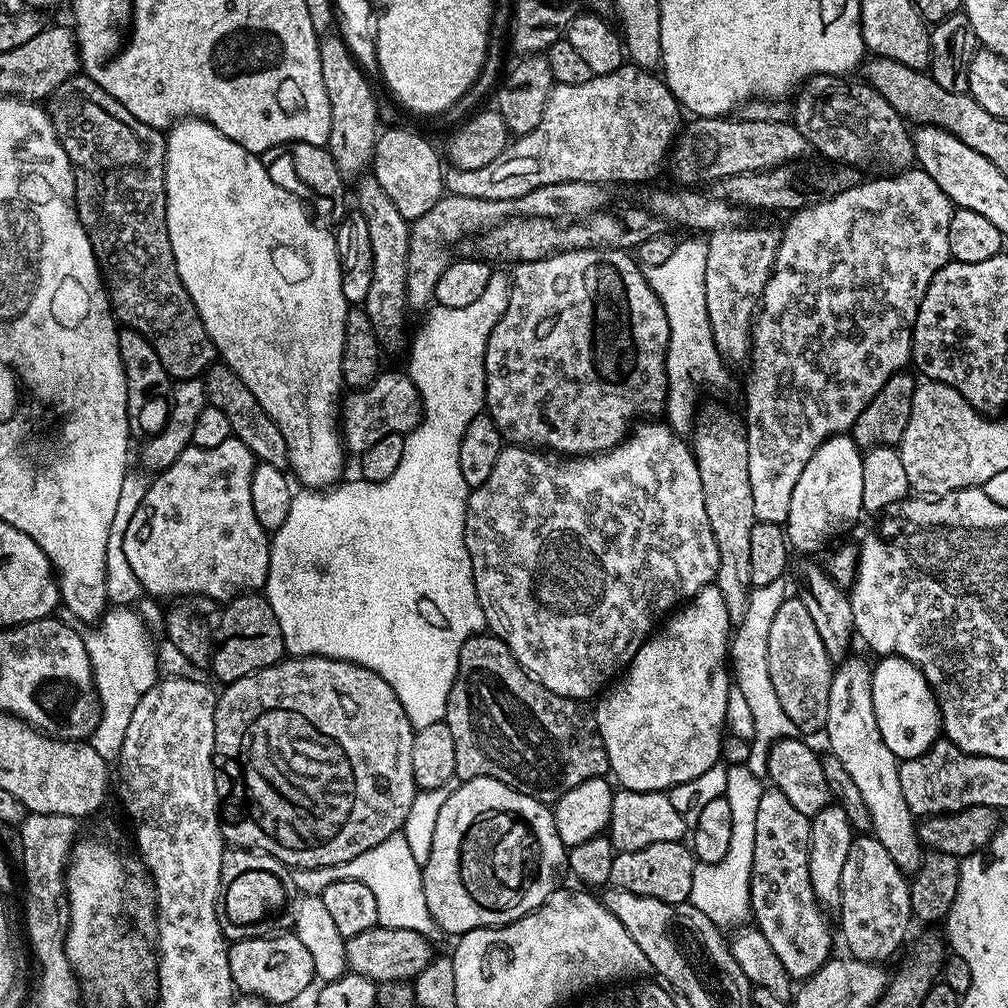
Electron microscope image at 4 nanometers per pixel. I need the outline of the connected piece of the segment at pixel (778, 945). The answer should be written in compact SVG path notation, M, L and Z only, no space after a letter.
M769 787L763 794L762 798L758 798L758 814L754 822L754 862L752 863L752 881L750 882L750 898L752 899L751 919L754 921L755 927L760 929L760 933L766 938L766 942L770 942L770 946L774 949L774 954L778 954L778 962L782 962L782 966L786 966L788 975L793 981L803 982L817 972L817 970L829 960L833 955L832 952L832 932L834 936L834 928L828 925L825 909L816 901L814 894L814 886L810 886L810 870L808 869L808 855L810 854L810 830L812 829L812 821L806 814L799 812L791 802L786 799L786 794L782 794L777 788Z

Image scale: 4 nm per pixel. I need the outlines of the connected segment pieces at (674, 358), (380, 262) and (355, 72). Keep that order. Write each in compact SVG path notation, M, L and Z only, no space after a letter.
M677 243L674 254L670 254L667 262L662 266L650 266L646 269L648 285L654 290L654 294L662 302L666 310L666 318L670 326L668 335L668 356L664 359L664 365L668 371L668 397L664 403L666 423L677 436L687 437L691 433L697 419L696 408L696 384L716 384L728 376L729 369L725 361L720 359L720 351L716 349L716 343L710 330L710 318L706 314L706 258L708 249L703 243L683 244Z
M364 174L355 181L356 204L358 215L366 218L366 230L370 230L370 254L374 254L374 278L370 278L370 294L366 294L363 307L374 326L374 334L378 334L381 349L396 348L404 340L404 327L408 324L410 309L408 295L406 294L406 278L408 277L408 251L410 250L410 234L412 233L410 221L402 218L394 207L394 202L386 195L386 190L378 186L378 178Z
M325 35L320 40L322 86L326 86L326 98L330 102L330 138L326 147L340 173L346 178L356 178L372 163L378 135L376 96L372 93L368 76L349 52L345 37L332 35Z

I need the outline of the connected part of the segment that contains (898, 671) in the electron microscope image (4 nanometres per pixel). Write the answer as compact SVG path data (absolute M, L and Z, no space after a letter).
M880 656L877 661L872 670L872 697L874 718L878 718L882 742L890 746L896 759L901 762L918 758L942 736L936 696L914 662L901 656Z

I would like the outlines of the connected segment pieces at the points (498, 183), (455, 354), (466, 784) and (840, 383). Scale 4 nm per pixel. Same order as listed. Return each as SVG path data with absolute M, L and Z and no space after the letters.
M626 62L618 70L614 70L610 74L602 74L601 76L593 76L590 82L578 82L578 86L566 86L565 84L553 83L550 90L550 98L546 98L546 110L542 110L542 122L538 122L538 126L534 126L534 130L530 130L530 134L515 137L509 143L508 147L502 150L498 158L494 158L488 166L479 167L478 170L460 169L449 167L444 174L444 190L445 193L454 196L465 196L466 198L482 198L483 200L516 200L522 194L530 194L530 190L538 190L538 186L550 186L558 182L590 182L591 184L603 184L605 186L614 183L620 184L623 180L648 180L656 172L656 167L660 163L669 159L674 141L677 139L678 133L682 128L682 120L680 124L680 112L682 113L682 105L676 99L674 93L668 89L668 85L664 83L659 75L653 74L647 68L637 68L635 64Z
M496 270L486 290L471 306L427 309L424 325L412 340L412 357L406 365L424 403L424 418L414 434L404 436L398 470L386 482L353 478L327 490L297 491L286 522L270 536L270 599L278 626L282 626L285 653L325 656L372 670L390 684L416 730L443 721L448 695L460 668L462 646L466 638L483 633L486 628L464 541L470 489L466 478L462 478L462 466L458 466L458 450L465 427L486 408L486 342L506 310L509 287L509 277Z
M489 776L466 780L458 787L458 790L455 790L454 794L450 794L450 798L443 803L438 813L438 822L434 829L433 846L430 847L429 860L422 866L426 906L434 918L437 929L441 933L453 932L453 937L456 938L463 936L465 932L469 932L475 928L495 928L502 924L509 924L518 918L522 918L527 912L532 912L536 908L539 908L541 904L546 902L546 898L551 892L557 891L556 875L559 874L560 868L562 872L565 864L566 849L562 838L558 838L558 830L554 826L552 808L549 805L543 804L541 800L530 798L526 794L522 794L518 790L514 790L510 786L506 786Z
M913 166L907 170L897 171L892 176L880 176L877 180L865 179L850 190L842 190L836 196L817 199L815 202L791 213L787 217L788 225L778 236L776 261L772 267L772 277L766 282L764 295L760 297L760 306L752 325L752 351L750 365L752 373L748 376L748 389L744 400L748 403L746 427L748 430L748 453L750 454L750 490L757 494L764 492L781 492L785 497L794 494L798 474L806 470L806 462L822 446L824 440L832 436L847 433L853 422L866 410L866 406L886 386L888 379L895 372L905 371L912 358L912 327L920 309L922 298L938 270L949 263L948 235L950 218L954 211L952 199L945 194L942 186L930 178L924 169Z

